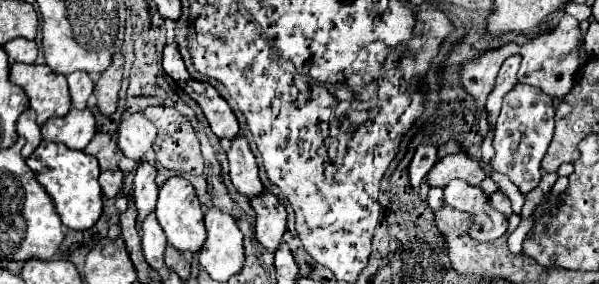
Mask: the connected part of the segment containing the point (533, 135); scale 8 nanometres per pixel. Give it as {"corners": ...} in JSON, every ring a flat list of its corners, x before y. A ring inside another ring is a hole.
{"corners":[[516,84,512,92,504,96,502,112,498,116,496,124,496,136,494,136,494,160,492,168,500,174,506,174,512,184,518,186,522,194,528,194,534,190,542,178,540,174,540,162,546,154,546,148,554,134,554,104,552,98,546,96,540,88,528,86,528,84]]}

